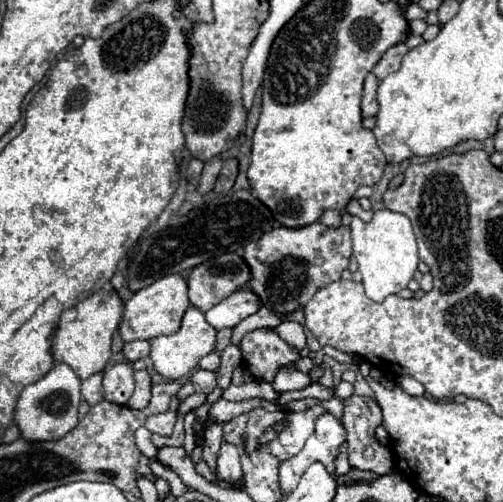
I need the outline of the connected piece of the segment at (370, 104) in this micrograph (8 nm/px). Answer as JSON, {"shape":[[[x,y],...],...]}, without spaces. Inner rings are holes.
{"shape":[[[368,74],[364,80],[364,96],[362,96],[362,118],[376,116],[378,104],[376,104],[376,86],[378,80],[374,74]]]}

